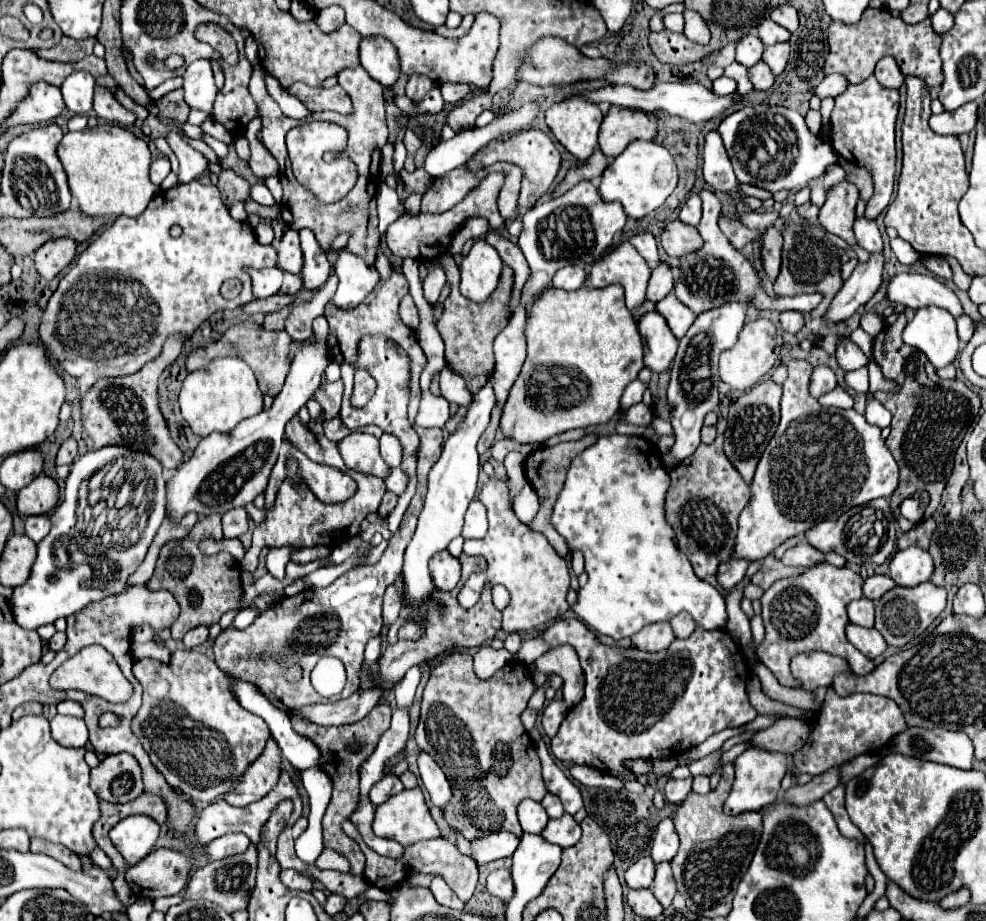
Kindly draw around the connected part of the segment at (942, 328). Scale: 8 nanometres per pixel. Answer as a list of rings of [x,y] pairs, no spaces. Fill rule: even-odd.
[[[940,307],[916,309],[914,319],[904,327],[902,341],[920,349],[936,369],[946,367],[958,355],[956,321]]]

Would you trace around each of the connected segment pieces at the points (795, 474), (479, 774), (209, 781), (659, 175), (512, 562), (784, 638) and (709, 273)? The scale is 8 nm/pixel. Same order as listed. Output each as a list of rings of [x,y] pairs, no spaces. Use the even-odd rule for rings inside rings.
[[[790,359],[786,365],[788,379],[784,381],[780,401],[780,425],[758,461],[752,479],[752,497],[740,513],[734,559],[764,559],[786,539],[822,521],[838,519],[850,507],[864,505],[878,497],[890,497],[898,487],[898,463],[880,437],[880,427],[870,425],[864,415],[854,409],[822,407],[808,391],[812,373],[808,361]],[[830,443],[836,443],[838,451],[836,459],[826,463]],[[812,445],[818,445],[818,449],[802,457],[802,449]]]
[[[454,653],[452,659],[446,659],[442,665],[438,665],[435,673],[430,674],[430,681],[426,683],[416,741],[418,747],[430,753],[442,767],[446,779],[450,779],[452,799],[450,807],[446,807],[446,811],[442,813],[446,823],[452,829],[460,831],[468,841],[480,837],[486,831],[510,831],[520,837],[522,827],[516,817],[518,803],[526,797],[548,793],[540,775],[534,741],[520,721],[520,713],[522,709],[526,709],[526,703],[534,691],[536,687],[532,683],[530,669],[516,659],[498,669],[494,673],[494,681],[480,681],[472,669],[470,653]]]
[[[178,649],[172,653],[168,665],[152,659],[136,661],[134,677],[140,681],[144,697],[138,715],[132,719],[132,731],[138,735],[144,751],[148,753],[150,761],[154,761],[158,773],[164,775],[166,783],[204,803],[212,803],[234,789],[248,765],[264,751],[264,745],[270,739],[270,731],[264,719],[240,707],[234,693],[230,691],[226,675],[222,675],[218,665],[194,649]]]
[[[634,141],[608,163],[606,171],[602,173],[598,191],[602,201],[620,201],[628,217],[642,219],[650,211],[664,205],[676,183],[678,171],[668,149],[654,141]]]
[[[488,479],[488,483],[478,491],[478,501],[484,503],[488,511],[488,533],[482,539],[470,539],[464,541],[464,553],[466,555],[482,555],[488,563],[486,571],[474,573],[462,587],[458,601],[462,607],[474,607],[480,599],[480,593],[484,585],[504,585],[510,593],[510,603],[502,611],[502,631],[506,633],[518,633],[536,629],[548,621],[554,621],[556,617],[564,615],[570,607],[566,601],[566,593],[570,589],[570,575],[566,561],[556,555],[556,551],[550,547],[544,535],[526,529],[516,519],[516,513],[512,511],[510,499],[508,499],[508,485],[506,481],[494,481]]]
[[[828,563],[806,569],[802,575],[778,579],[762,595],[762,619],[766,637],[758,647],[758,659],[774,673],[780,685],[794,689],[790,675],[790,659],[804,651],[824,651],[838,655],[850,663],[854,675],[868,675],[876,665],[866,659],[852,643],[848,643],[844,629],[848,625],[846,605],[862,597],[862,577],[848,567],[834,567]]]
[[[710,189],[700,191],[702,197],[702,221],[698,225],[698,231],[704,239],[702,249],[686,255],[680,259],[680,277],[676,277],[674,285],[674,295],[690,307],[696,315],[702,311],[710,311],[714,307],[722,307],[722,303],[732,303],[732,301],[742,301],[750,303],[758,311],[772,309],[772,311],[800,311],[800,313],[810,313],[818,303],[822,301],[820,293],[810,293],[810,295],[798,295],[798,297],[770,297],[764,287],[762,279],[758,273],[752,269],[752,263],[730,245],[730,241],[724,237],[724,233],[718,229],[718,215],[720,215],[720,201]]]

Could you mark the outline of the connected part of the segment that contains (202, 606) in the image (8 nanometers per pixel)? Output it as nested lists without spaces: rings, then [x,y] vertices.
[[[220,515],[202,517],[194,525],[194,529],[190,531],[188,537],[168,541],[160,549],[154,575],[146,583],[146,587],[150,587],[150,589],[166,589],[166,591],[170,591],[176,597],[178,605],[180,605],[180,615],[170,627],[172,639],[182,639],[186,631],[190,631],[190,629],[194,629],[198,625],[212,625],[226,611],[236,609],[238,601],[242,597],[242,583],[238,579],[238,575],[240,575],[238,561],[228,553],[218,553],[214,557],[204,557],[200,553],[200,549],[198,549],[198,543],[206,535],[222,537]]]

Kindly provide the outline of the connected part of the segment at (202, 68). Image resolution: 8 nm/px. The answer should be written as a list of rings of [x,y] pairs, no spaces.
[[[198,59],[188,65],[184,73],[184,91],[186,91],[186,103],[192,109],[212,113],[214,97],[218,93],[212,77],[210,63],[206,59]]]

